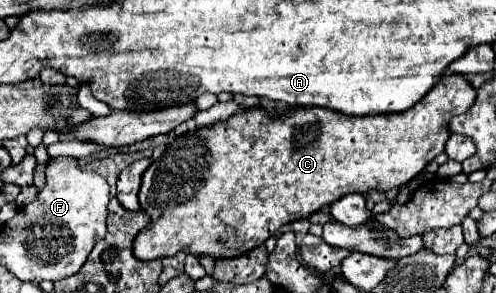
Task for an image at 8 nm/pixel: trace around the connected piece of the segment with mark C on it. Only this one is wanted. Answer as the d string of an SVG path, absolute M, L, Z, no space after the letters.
M453 73L453 75L443 75L441 81L417 105L413 105L411 109L407 109L403 113L375 115L375 117L343 117L341 113L335 113L331 109L319 109L319 107L293 107L293 109L287 109L283 113L253 107L253 109L237 111L227 121L219 121L215 125L189 131L189 133L177 137L171 145L167 145L161 161L151 163L149 169L143 173L143 183L141 183L141 189L139 189L139 203L141 203L141 209L145 209L151 215L151 223L135 239L135 245L133 245L135 257L139 257L143 261L149 261L149 259L161 259L161 257L175 255L177 251L193 253L197 257L199 255L209 255L213 259L217 259L217 257L237 257L241 253L247 253L255 245L263 245L267 237L271 237L273 233L277 233L281 229L281 225L303 219L303 217L309 217L309 215L317 213L321 207L331 205L333 201L337 201L345 193L351 193L351 191L367 193L369 189L389 191L393 187L401 187L407 181L411 181L413 177L417 177L429 161L433 161L439 153L445 151L445 143L451 135L451 131L449 131L451 117L467 113L467 109L475 103L475 93L477 91L473 89L473 85L461 73Z

